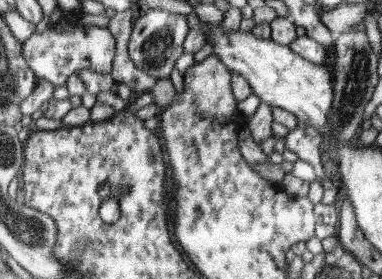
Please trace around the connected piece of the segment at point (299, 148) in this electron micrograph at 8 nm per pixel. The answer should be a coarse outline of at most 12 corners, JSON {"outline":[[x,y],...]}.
{"outline":[[314,128],[290,130],[285,147],[324,176],[323,137]]}

